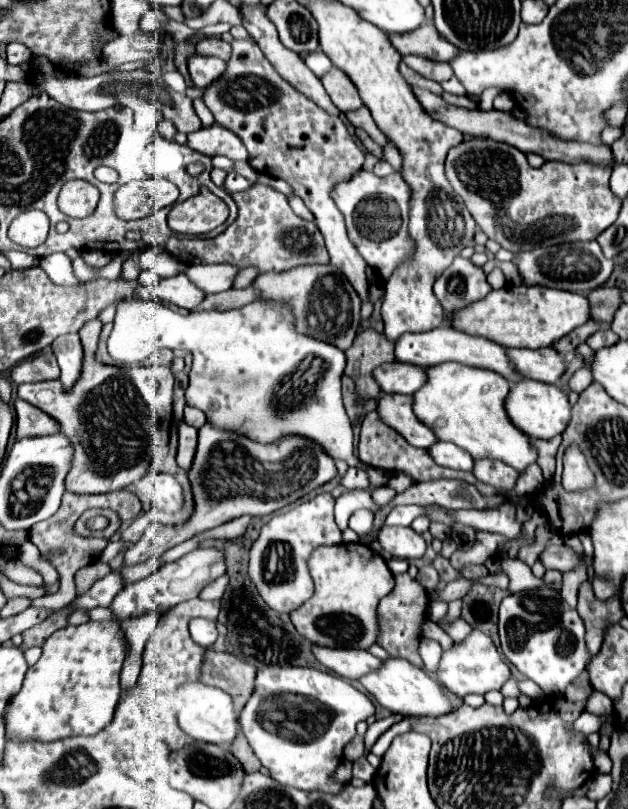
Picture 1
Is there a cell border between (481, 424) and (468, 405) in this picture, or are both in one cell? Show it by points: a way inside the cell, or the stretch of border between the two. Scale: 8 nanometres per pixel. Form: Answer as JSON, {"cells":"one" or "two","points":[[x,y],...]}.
{"cells":"one","points":[[472,416]]}

